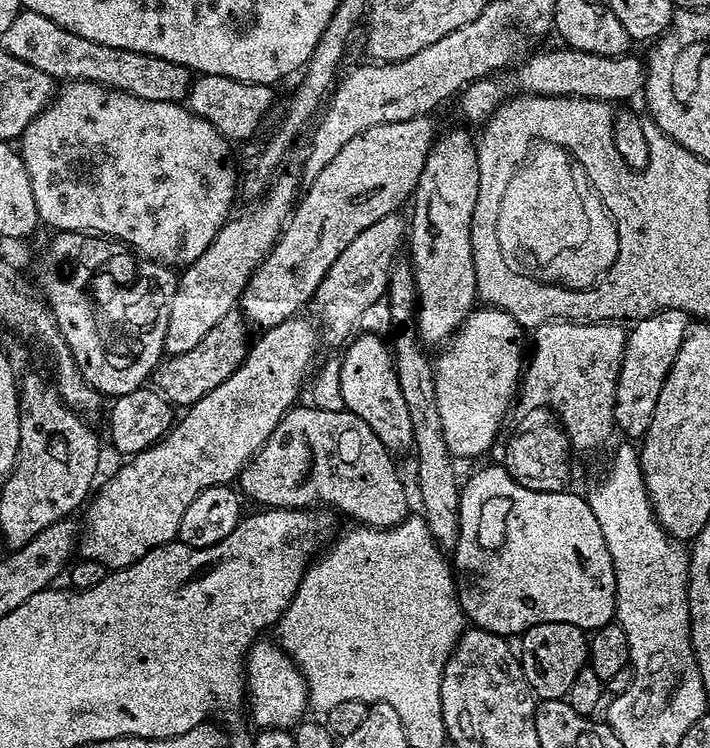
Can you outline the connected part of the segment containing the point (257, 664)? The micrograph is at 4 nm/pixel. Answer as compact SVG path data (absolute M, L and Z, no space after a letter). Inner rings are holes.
M257 639L248 650L244 665L246 677L246 708L252 711L252 720L257 729L286 728L295 729L309 711L308 687L304 675L291 656L284 653L275 639Z

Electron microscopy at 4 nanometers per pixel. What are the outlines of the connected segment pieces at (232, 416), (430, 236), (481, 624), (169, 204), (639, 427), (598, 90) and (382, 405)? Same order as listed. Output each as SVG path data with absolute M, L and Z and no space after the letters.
M293 318L267 329L261 335L264 337L249 347L248 357L238 370L234 370L234 374L230 374L230 378L226 378L226 382L222 382L222 386L214 386L206 398L193 404L181 415L184 416L181 420L179 417L173 423L164 439L124 462L104 485L101 483L95 489L90 500L90 520L78 538L78 552L83 559L102 562L108 570L129 568L150 554L150 550L173 543L179 537L182 514L186 514L186 506L198 498L203 488L239 481L240 471L253 460L266 438L274 434L274 426L278 426L278 422L282 422L285 414L299 401L296 399L300 396L300 387L303 384L305 387L309 379L312 359L316 356L318 330L313 321L311 324L300 319Z
M452 128L433 139L410 204L412 220L410 216L410 235L406 244L409 249L412 247L410 263L416 283L414 327L428 346L443 345L455 336L456 329L478 304L472 219L474 206L480 203L480 158L477 141L467 132L469 129L464 128Z
M504 466L480 468L468 481L463 481L460 489L460 533L454 549L454 579L460 597L460 608L475 627L490 630L505 638L516 638L530 626L542 622L570 622L570 626L585 630L595 630L613 623L616 615L614 562L610 558L610 550L606 550L606 538L602 538L602 529L598 527L598 518L594 518L594 510L590 510L583 495L575 496L573 492L567 490L560 493L539 493L536 490L528 490L519 485Z
M69 80L64 88L55 93L48 107L40 113L38 119L28 127L22 137L22 155L24 169L32 179L34 190L34 206L38 206L41 225L49 224L52 230L61 232L82 232L93 234L101 232L104 236L112 236L113 241L130 246L133 253L139 254L145 260L154 260L158 264L169 266L187 266L192 264L209 248L218 234L218 230L227 224L233 211L232 199L238 196L238 172L232 169L232 160L228 157L229 141L210 122L201 116L195 116L192 109L180 102L150 102L146 98L138 98L134 94L126 94L122 90L104 88L94 82L85 80Z
M662 310L631 325L614 402L615 427L619 431L621 428L628 436L644 437L652 421L654 406L658 406L658 394L662 394L662 382L666 382L666 374L670 374L670 366L674 366L674 358L678 358L678 350L689 329L690 317L682 310Z
M567 46L559 47L553 52L537 51L529 55L515 69L516 84L520 87L517 89L521 93L534 96L581 96L609 102L628 100L631 96L641 95L646 75L646 64L641 57L639 60L638 57L632 56L633 54L599 56L579 52Z
M360 334L343 349L344 360L339 361L342 402L347 411L362 418L362 422L366 422L366 426L370 426L370 430L378 434L389 452L399 454L413 447L414 430L410 422L410 410L406 410L406 398L402 398L396 361L389 345L382 341L384 340L379 335Z

